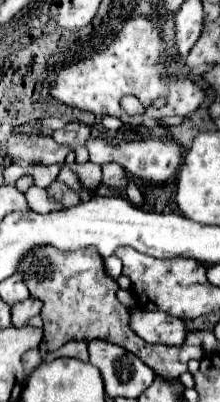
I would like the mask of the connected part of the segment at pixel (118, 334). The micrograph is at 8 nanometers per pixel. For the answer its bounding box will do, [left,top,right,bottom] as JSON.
[19,247,203,381]

